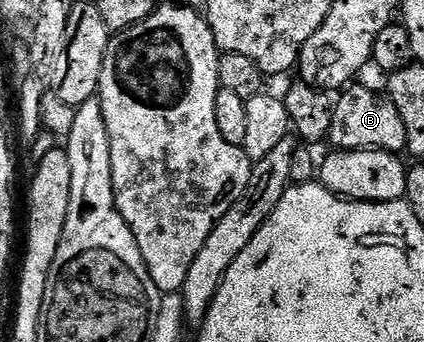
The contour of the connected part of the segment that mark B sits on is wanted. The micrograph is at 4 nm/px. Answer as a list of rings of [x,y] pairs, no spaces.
[[[350,86],[333,105],[332,126],[328,137],[329,147],[334,150],[351,152],[361,148],[375,148],[395,154],[406,152],[404,122],[400,119],[400,110],[390,101],[389,95],[381,91],[373,92],[370,88]]]

